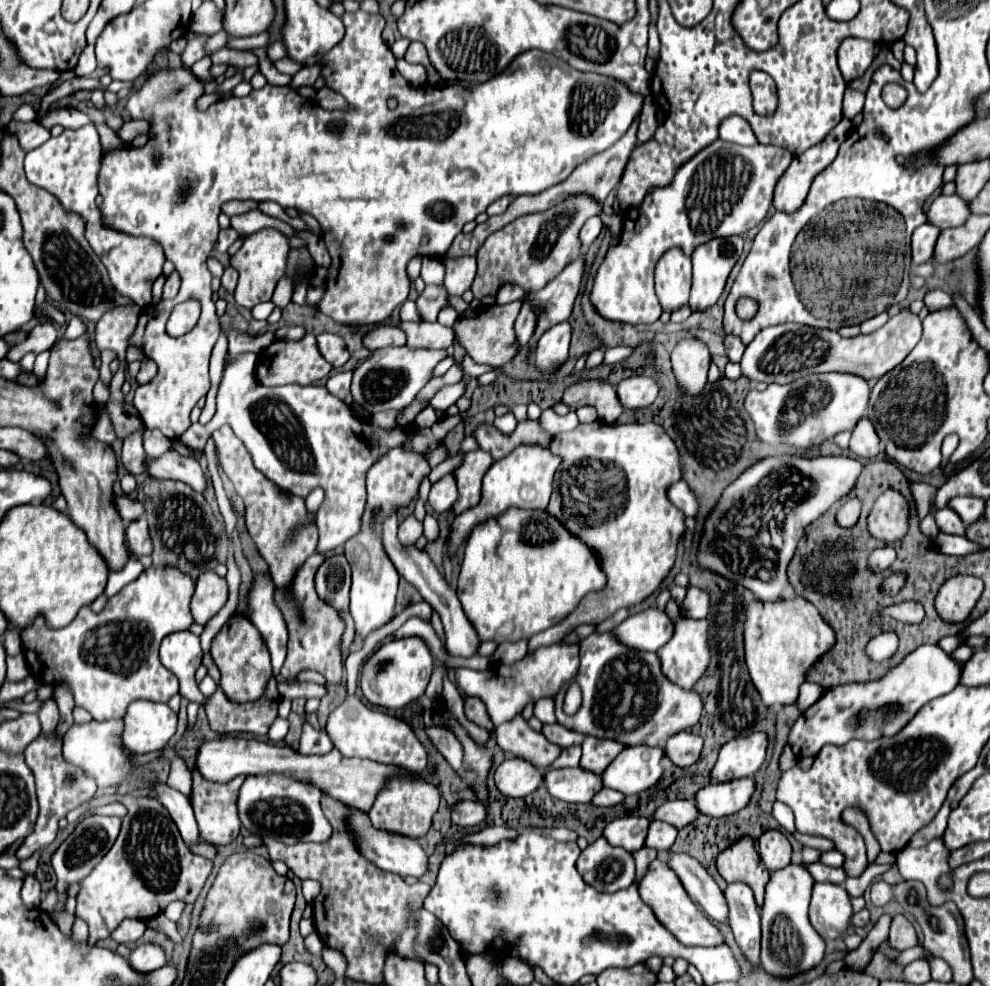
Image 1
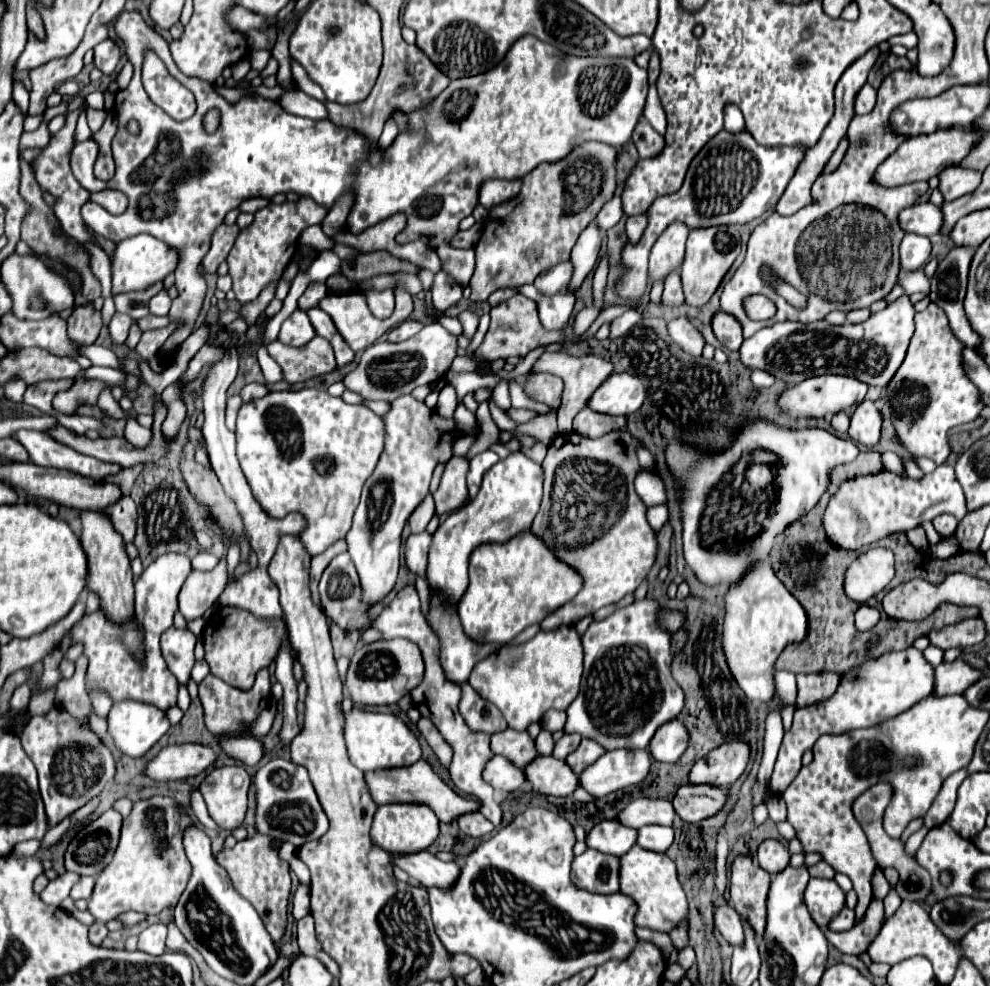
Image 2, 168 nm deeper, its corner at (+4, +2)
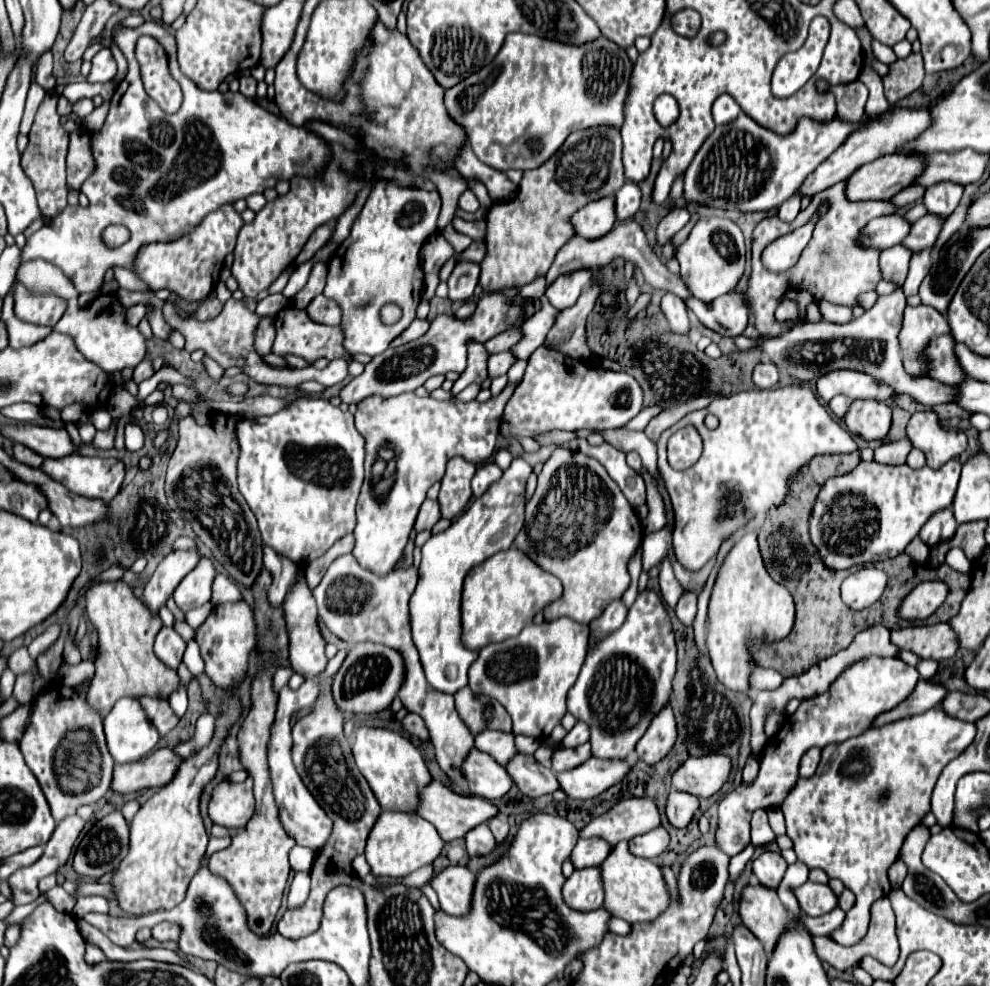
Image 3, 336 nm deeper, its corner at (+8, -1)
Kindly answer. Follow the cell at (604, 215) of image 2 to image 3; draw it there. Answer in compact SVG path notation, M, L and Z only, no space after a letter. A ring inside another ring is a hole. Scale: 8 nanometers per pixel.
M627 181L617 193L615 193L615 213L617 221L631 219L641 203L641 191L633 181Z

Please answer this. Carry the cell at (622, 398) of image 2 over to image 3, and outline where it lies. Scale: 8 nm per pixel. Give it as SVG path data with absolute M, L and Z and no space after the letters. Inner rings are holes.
M543 345L537 351L533 351L533 355L529 357L525 375L523 375L521 383L515 387L515 391L513 391L509 403L503 411L501 433L505 437L511 437L513 433L533 437L535 433L543 433L543 431L551 431L551 429L567 429L567 431L575 431L575 429L597 429L597 431L619 429L627 421L631 421L641 411L641 407L643 407L641 387L637 385L637 381L629 373L593 369L593 365L589 365L587 361L565 357L565 355Z

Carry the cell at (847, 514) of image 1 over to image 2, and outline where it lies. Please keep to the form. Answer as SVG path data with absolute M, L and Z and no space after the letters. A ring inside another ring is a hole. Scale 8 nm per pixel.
M937 466L921 480L913 480L909 476L903 478L885 468L877 474L865 474L843 482L829 500L823 526L827 540L833 546L859 550L889 534L905 534L939 514L953 514L955 518L963 518L967 514L965 496L961 484L955 478L953 466Z

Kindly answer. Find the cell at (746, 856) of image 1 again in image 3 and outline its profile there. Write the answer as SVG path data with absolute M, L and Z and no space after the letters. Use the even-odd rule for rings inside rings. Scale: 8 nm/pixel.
M759 883L745 885L737 903L737 911L743 925L763 943L767 955L771 955L773 945L791 921L775 889Z

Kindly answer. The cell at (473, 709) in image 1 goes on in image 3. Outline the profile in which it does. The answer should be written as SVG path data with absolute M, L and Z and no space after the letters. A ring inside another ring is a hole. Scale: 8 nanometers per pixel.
M469 687L455 693L455 709L473 735L479 735L485 729L499 729L505 733L511 731L511 717L501 703L485 695L475 695Z

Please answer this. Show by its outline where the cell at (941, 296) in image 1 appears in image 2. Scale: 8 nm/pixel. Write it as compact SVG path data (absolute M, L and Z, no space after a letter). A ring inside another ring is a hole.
M913 270L913 272L903 272L899 276L899 284L903 286L903 292L911 296L913 292L927 292L929 294L929 278L925 276L923 270Z

